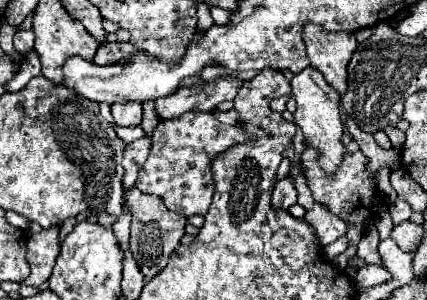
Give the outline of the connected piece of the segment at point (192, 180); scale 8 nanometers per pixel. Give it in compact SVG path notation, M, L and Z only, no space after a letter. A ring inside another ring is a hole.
M191 111L183 113L177 119L161 121L153 131L153 147L147 161L139 169L135 187L147 195L165 199L165 205L175 213L181 213L185 217L205 215L215 193L211 159L239 143L247 143L249 139L253 139L251 133L243 131L241 127L223 125L211 113Z

